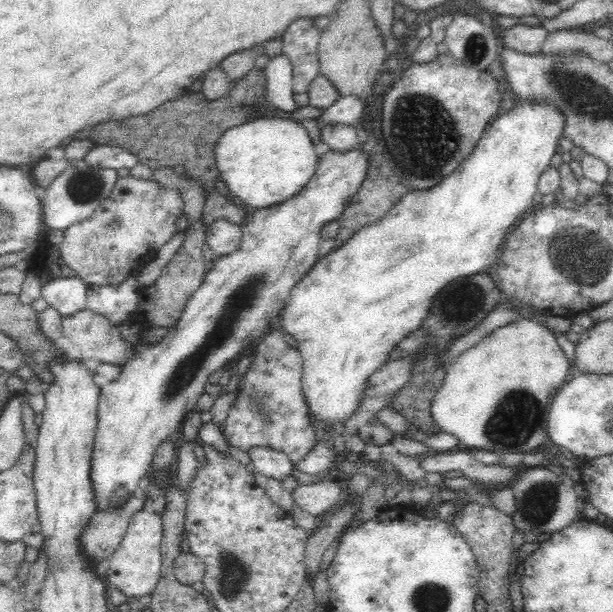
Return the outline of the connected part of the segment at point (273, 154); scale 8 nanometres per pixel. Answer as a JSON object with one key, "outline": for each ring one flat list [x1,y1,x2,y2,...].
{"outline":[[258,118,229,128,214,146,214,164,233,198,254,209,287,201,308,184,319,163,308,132,282,118]]}

